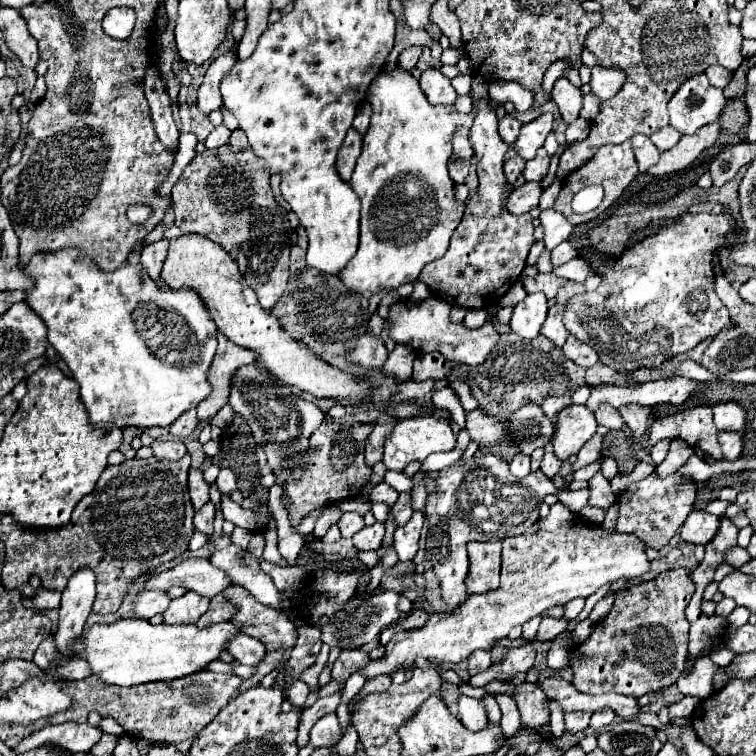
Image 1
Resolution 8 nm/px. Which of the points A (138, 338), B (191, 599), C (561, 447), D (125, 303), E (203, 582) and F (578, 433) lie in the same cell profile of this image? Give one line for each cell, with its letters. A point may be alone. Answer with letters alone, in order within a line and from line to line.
A D
B
C F
E

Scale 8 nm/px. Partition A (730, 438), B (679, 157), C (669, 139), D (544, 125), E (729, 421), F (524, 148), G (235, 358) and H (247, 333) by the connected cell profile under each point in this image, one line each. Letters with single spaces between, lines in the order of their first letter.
A
B
C
D F
E
G
H

